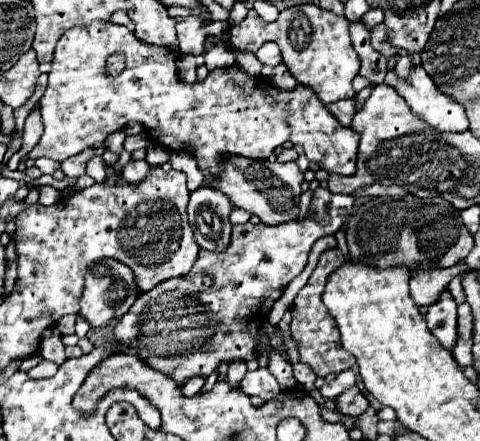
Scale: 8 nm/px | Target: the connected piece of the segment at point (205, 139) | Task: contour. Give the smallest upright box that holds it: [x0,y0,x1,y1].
[29,21,359,175]

